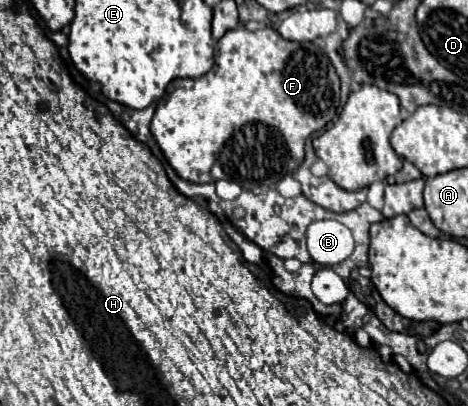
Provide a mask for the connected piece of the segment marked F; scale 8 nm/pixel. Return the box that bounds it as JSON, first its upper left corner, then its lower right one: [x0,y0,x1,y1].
[152,26,340,190]

